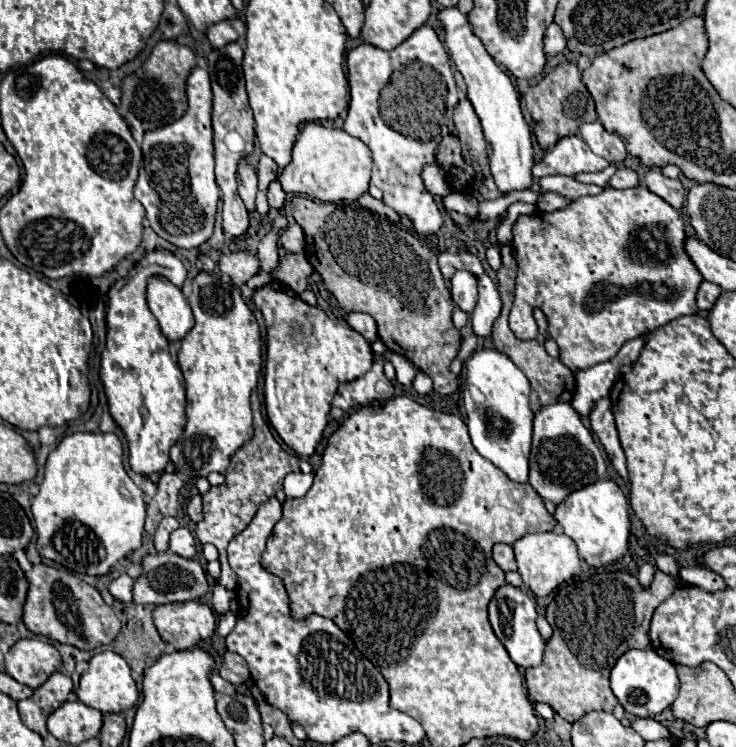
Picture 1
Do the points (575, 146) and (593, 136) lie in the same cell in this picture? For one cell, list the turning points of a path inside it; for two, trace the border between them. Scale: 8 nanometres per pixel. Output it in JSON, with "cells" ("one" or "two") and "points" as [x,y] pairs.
{"cells":"two","points":[[579,135],[588,144],[590,150],[604,158],[604,160],[607,160],[609,165]]}

